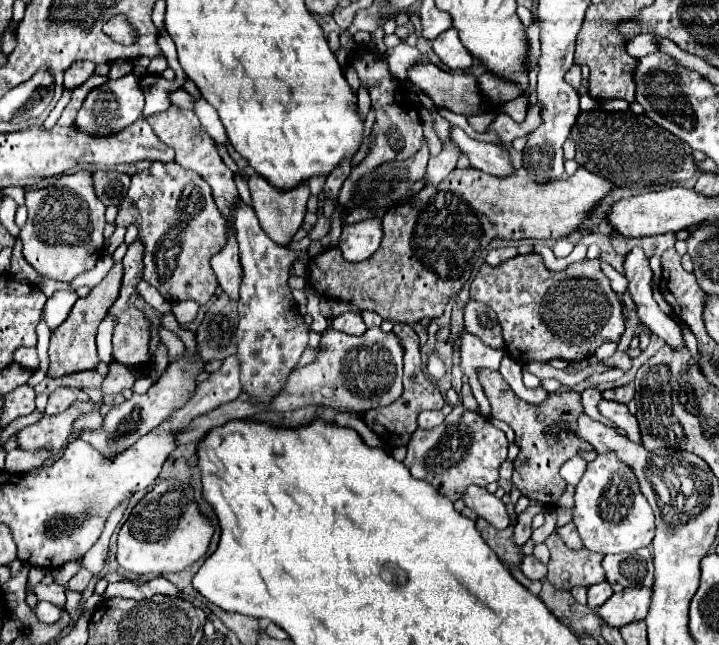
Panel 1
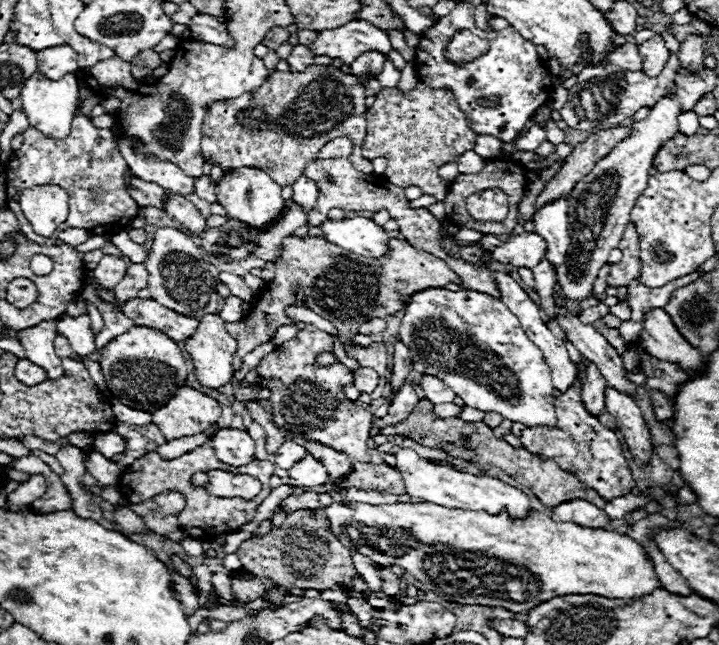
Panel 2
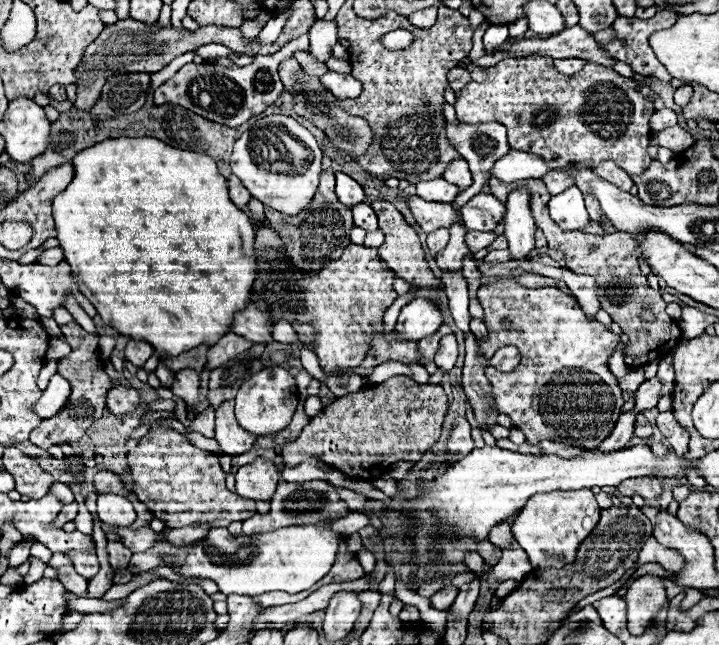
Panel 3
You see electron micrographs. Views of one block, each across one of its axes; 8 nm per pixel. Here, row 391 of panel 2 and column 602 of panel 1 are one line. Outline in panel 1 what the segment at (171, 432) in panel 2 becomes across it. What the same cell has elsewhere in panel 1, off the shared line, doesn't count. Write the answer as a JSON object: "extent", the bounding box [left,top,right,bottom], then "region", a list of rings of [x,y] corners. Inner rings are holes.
{"extent":[310,166,612,324],"region":[[[582,166],[576,170],[576,174],[574,174],[572,178],[556,180],[556,182],[548,182],[548,184],[536,184],[536,182],[528,176],[528,172],[526,172],[524,168],[520,168],[518,172],[514,172],[514,174],[506,176],[506,178],[494,178],[492,174],[486,174],[486,172],[476,170],[476,168],[464,168],[464,170],[456,168],[456,170],[452,170],[452,174],[450,174],[442,184],[438,184],[438,186],[424,186],[424,188],[422,188],[418,194],[414,194],[408,202],[398,204],[398,206],[392,206],[392,208],[386,210],[386,214],[384,214],[384,218],[382,218],[382,220],[384,220],[384,238],[382,238],[382,244],[380,244],[380,248],[376,250],[376,254],[372,254],[368,260],[362,260],[362,262],[356,262],[356,264],[346,262],[346,260],[342,258],[342,252],[340,252],[338,248],[330,248],[330,250],[324,250],[322,254],[314,256],[312,262],[310,262],[310,264],[312,264],[312,286],[314,286],[322,296],[328,294],[330,298],[338,298],[338,300],[352,302],[358,310],[376,312],[376,314],[380,314],[384,320],[388,318],[390,322],[416,324],[416,322],[420,322],[420,318],[438,318],[438,316],[442,316],[448,298],[454,296],[454,294],[458,294],[460,288],[464,286],[464,282],[470,278],[472,268],[474,268],[474,262],[478,260],[478,256],[486,250],[486,246],[488,246],[492,240],[496,240],[496,238],[500,238],[500,240],[522,240],[522,238],[536,238],[536,240],[550,240],[550,238],[552,238],[552,240],[556,240],[556,238],[562,238],[562,236],[568,236],[572,230],[576,230],[576,228],[580,226],[580,222],[588,216],[588,212],[594,208],[594,204],[596,204],[598,200],[602,200],[610,190],[612,190],[612,184],[610,184],[606,178],[600,178],[600,176],[596,176],[596,174],[590,174],[590,172],[588,172],[586,168],[582,168]]]}

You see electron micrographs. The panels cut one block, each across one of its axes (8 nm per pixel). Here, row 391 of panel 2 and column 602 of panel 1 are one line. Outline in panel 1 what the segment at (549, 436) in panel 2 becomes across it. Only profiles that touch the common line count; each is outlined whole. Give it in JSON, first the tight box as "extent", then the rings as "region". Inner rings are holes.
{"extent":[546,534,604,590],"region":[[[550,534],[546,538],[546,546],[550,550],[548,562],[548,582],[556,588],[570,590],[574,586],[592,586],[602,582],[604,568],[602,568],[602,554],[582,550],[570,550],[558,534]]]}

